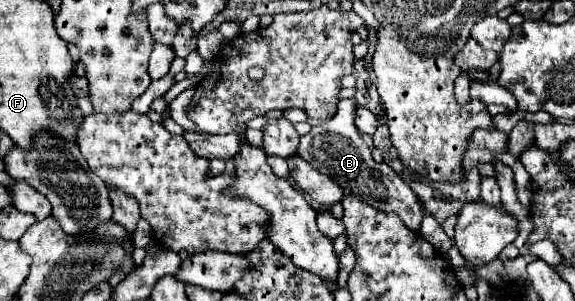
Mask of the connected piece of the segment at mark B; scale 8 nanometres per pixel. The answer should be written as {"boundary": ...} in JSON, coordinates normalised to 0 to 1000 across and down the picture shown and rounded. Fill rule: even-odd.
{"boundary":[[[593,329],[586,349],[586,375],[579,389],[572,389],[562,409],[544,415],[541,435],[523,455],[517,515],[523,515],[534,542],[541,542],[551,568],[572,581],[586,615],[597,621],[600,641],[614,641],[628,668],[635,668],[645,688],[656,688],[663,701],[670,694],[670,701],[690,708],[715,767],[725,767],[729,741],[736,728],[736,701],[725,674],[722,641],[687,568],[680,568],[677,548],[656,542],[645,522],[645,495],[638,488],[635,468],[617,475],[617,462],[628,462],[628,442],[621,435],[617,402],[614,402],[617,362],[621,362],[621,349],[614,329]]]}

